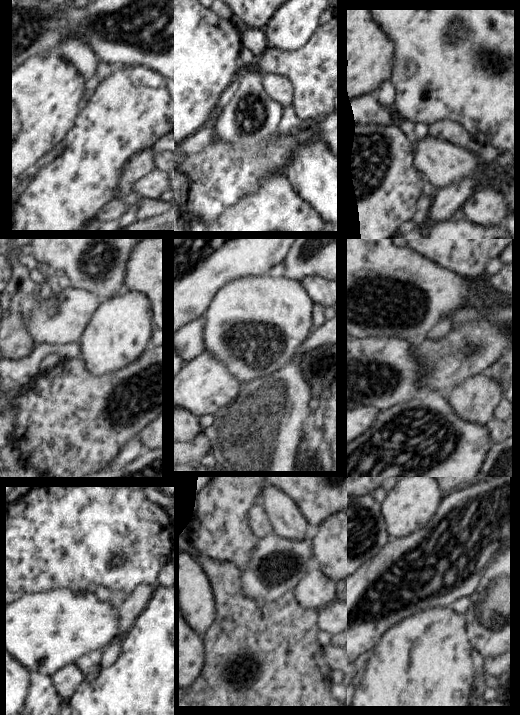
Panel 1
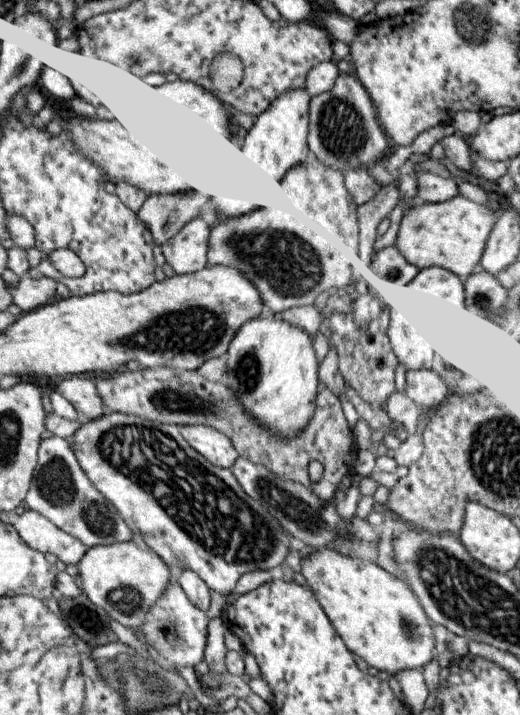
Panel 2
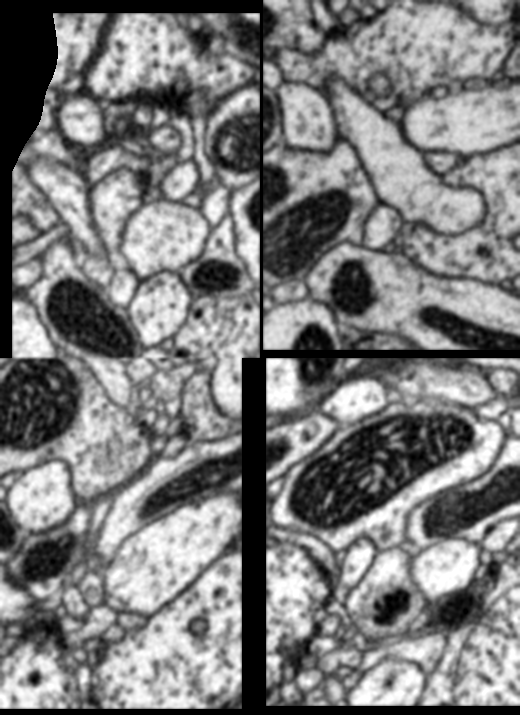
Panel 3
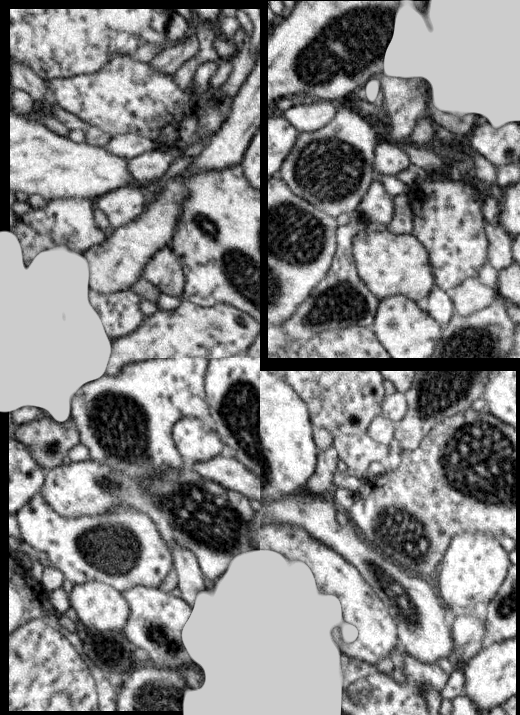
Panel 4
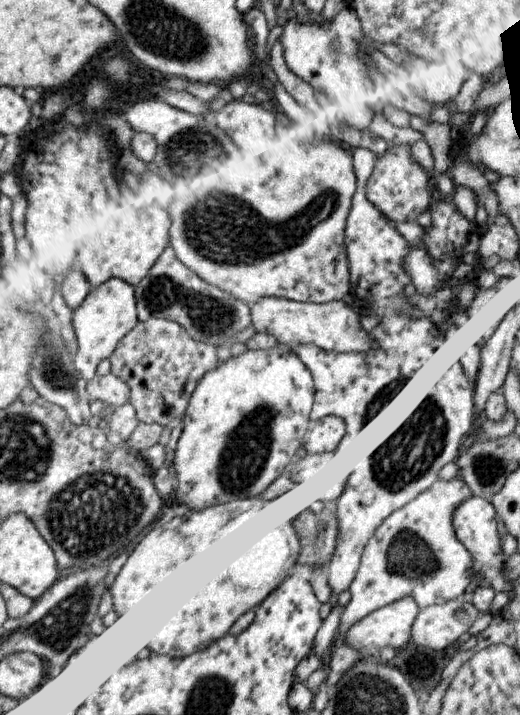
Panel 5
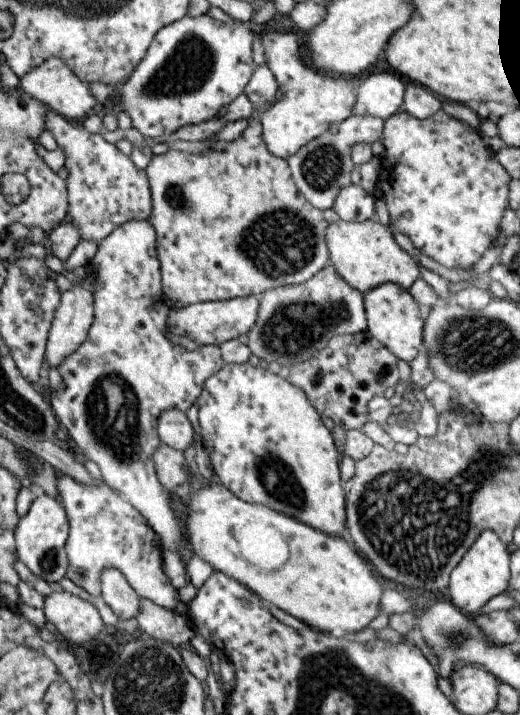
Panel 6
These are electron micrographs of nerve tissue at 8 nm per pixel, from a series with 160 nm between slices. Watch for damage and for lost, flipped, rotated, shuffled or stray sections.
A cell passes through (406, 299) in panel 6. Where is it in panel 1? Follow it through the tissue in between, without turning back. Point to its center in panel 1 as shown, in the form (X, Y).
(339, 546)

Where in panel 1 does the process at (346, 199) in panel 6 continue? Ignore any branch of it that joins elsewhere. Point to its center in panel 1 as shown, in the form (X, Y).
(487, 208)

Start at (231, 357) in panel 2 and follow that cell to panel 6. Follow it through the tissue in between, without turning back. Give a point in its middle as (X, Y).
(265, 441)

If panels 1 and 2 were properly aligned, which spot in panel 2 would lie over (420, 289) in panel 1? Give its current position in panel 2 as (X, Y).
(142, 313)

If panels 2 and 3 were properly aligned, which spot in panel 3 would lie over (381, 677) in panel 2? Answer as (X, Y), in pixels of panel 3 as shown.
(137, 634)

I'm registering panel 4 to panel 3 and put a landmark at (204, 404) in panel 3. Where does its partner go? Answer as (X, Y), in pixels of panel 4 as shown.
(315, 462)

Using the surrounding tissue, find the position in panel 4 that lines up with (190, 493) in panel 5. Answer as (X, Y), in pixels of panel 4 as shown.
(311, 511)

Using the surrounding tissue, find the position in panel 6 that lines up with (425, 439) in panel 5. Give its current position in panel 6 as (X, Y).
(96, 427)

